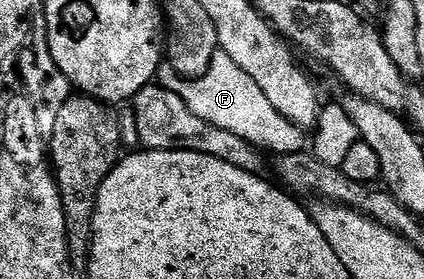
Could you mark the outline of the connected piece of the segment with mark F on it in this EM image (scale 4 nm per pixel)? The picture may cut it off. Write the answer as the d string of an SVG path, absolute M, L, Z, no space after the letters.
M217 51L211 58L207 74L197 76L194 80L186 80L168 62L162 63L159 83L167 90L174 91L190 108L191 114L219 130L238 135L264 153L273 152L277 156L286 156L306 147L306 133L287 118L283 118L283 114L279 114L279 110L275 110L275 106L267 102L267 94L263 94L263 90L255 86L254 80L245 71L239 70L239 66L235 66L235 62L231 62L225 52Z

